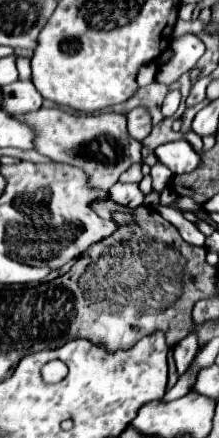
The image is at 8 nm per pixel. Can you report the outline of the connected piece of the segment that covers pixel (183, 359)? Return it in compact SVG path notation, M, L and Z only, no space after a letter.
M189 333L189 335L187 335L183 341L179 341L179 343L175 345L175 349L173 349L173 359L175 359L175 365L177 365L179 375L183 375L183 373L189 369L189 365L191 365L191 361L193 361L195 353L197 353L197 335L195 335L195 333Z

